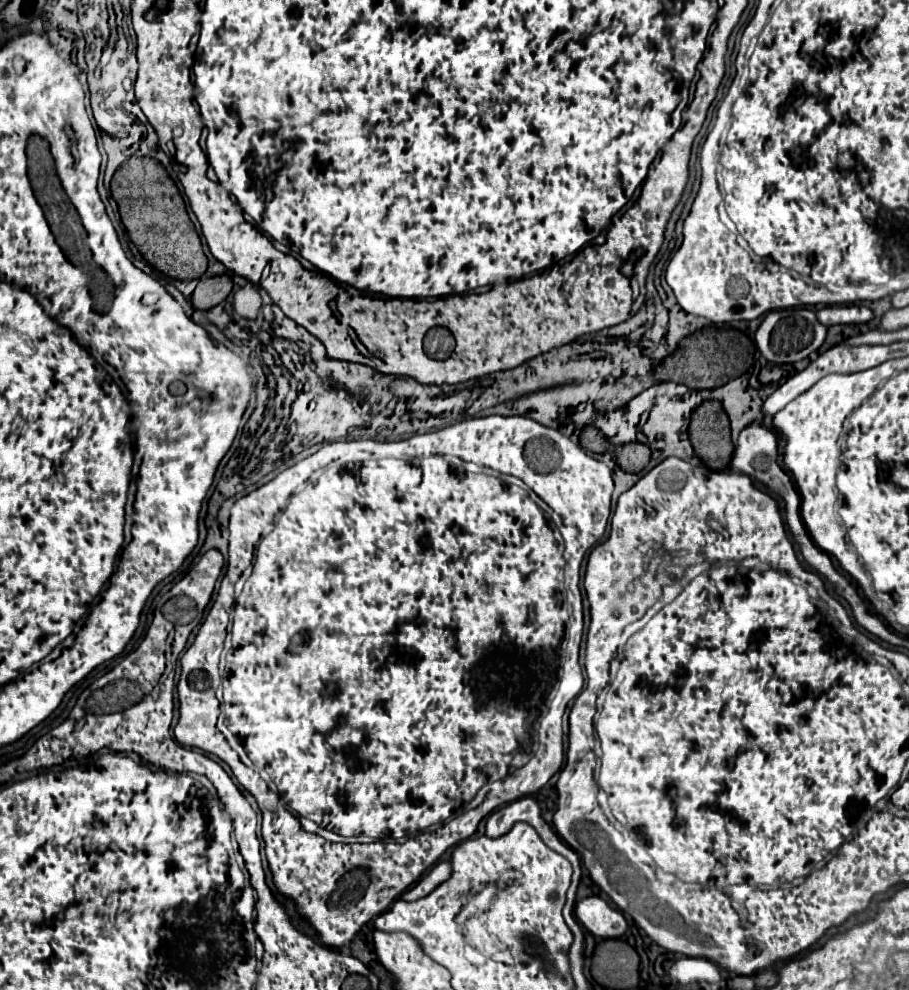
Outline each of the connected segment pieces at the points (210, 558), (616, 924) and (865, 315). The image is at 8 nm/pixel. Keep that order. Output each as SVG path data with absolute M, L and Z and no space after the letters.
M209 550L205 552L199 562L183 576L183 580L179 580L170 590L170 594L180 595L185 594L189 598L193 598L197 602L197 610L205 610L211 592L215 588L215 580L219 576L223 568L223 556L219 550Z
M591 896L577 902L575 914L589 932L601 938L619 938L627 930L623 914L599 896Z
M851 304L851 306L827 306L817 312L817 318L823 326L833 324L861 324L873 318L873 312L867 306Z

